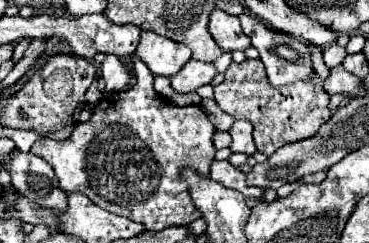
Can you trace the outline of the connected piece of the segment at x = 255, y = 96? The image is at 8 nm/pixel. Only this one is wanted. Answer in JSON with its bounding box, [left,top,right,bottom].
[214,59,332,157]

